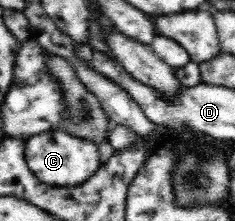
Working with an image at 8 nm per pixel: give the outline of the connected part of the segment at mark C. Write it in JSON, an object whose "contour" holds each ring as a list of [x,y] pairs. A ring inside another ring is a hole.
{"contour":[[[61,130],[43,132],[30,137],[25,143],[24,150],[29,169],[38,180],[53,187],[81,185],[101,167],[97,144],[75,138]]]}

